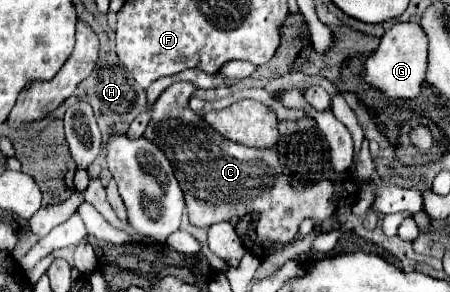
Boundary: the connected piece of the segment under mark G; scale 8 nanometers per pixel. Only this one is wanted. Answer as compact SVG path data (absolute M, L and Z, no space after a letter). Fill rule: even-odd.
M397 22L383 34L379 48L367 58L363 78L391 98L417 98L421 84L425 82L425 64L427 36L423 28L415 22Z

